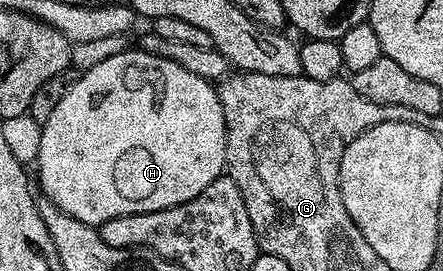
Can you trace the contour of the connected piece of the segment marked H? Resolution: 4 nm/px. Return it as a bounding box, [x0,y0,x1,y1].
[37,49,229,229]

